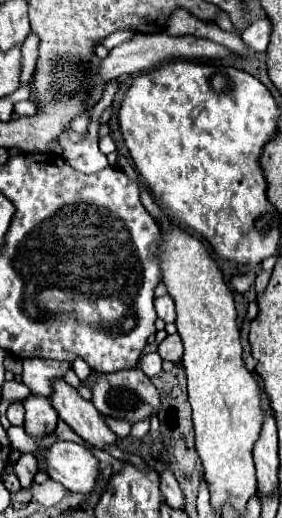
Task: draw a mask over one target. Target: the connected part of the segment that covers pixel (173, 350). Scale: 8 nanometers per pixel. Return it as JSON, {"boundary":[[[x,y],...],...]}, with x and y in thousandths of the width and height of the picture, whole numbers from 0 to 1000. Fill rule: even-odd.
{"boundary":[[[599,645],[557,672],[564,687],[578,695],[599,695],[599,699],[635,699],[642,695],[642,683],[649,683],[649,668],[642,668],[642,653],[635,645]]]}

